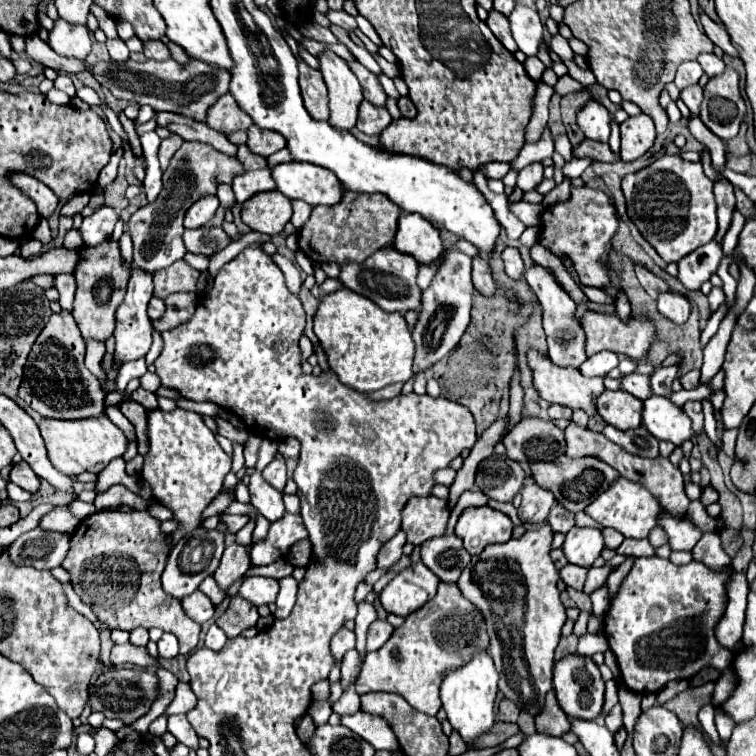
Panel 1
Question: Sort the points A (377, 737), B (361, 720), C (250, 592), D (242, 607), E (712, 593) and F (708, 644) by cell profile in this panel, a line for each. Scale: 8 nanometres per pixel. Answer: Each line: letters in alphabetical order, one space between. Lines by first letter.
A B
C
D
E F

